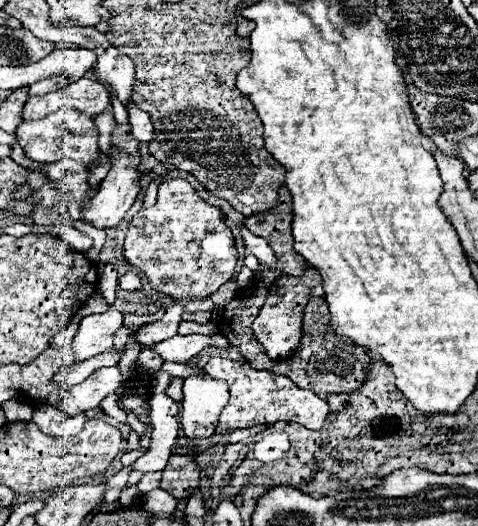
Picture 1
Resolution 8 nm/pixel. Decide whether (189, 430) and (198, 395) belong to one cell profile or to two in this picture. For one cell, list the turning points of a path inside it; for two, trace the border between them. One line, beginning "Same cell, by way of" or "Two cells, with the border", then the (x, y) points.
Same cell, by way of (188, 424)

